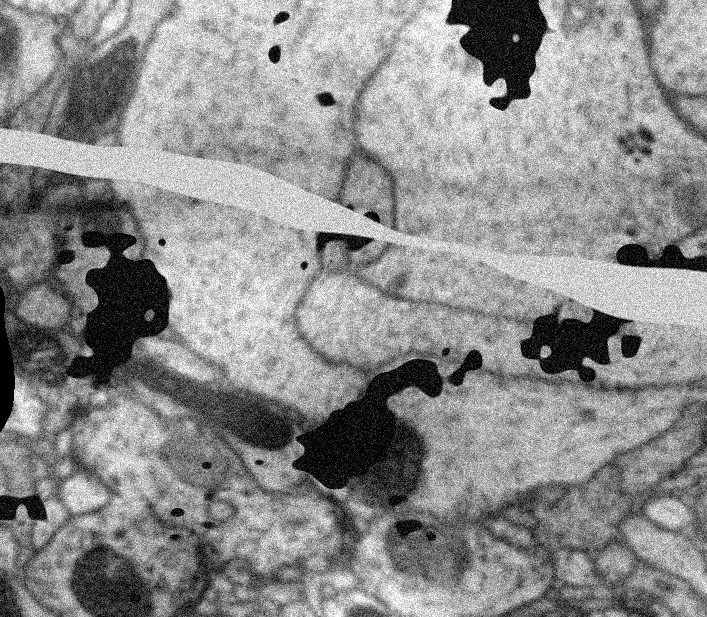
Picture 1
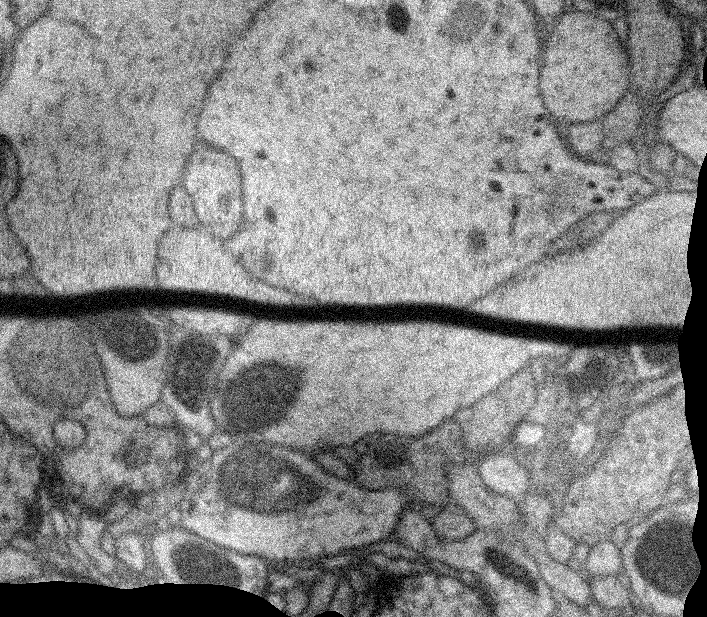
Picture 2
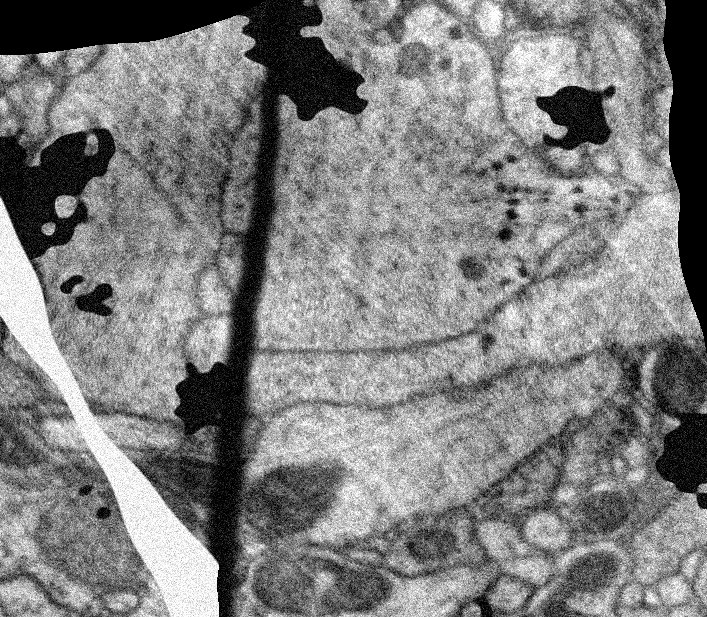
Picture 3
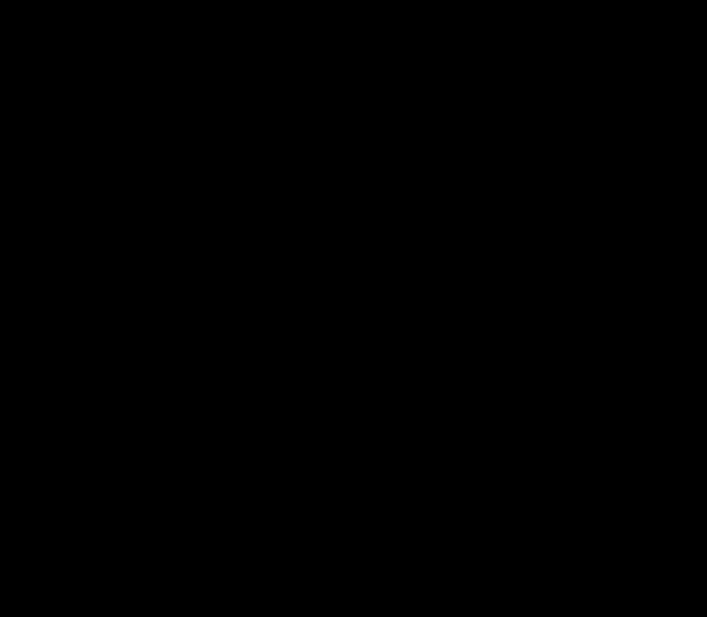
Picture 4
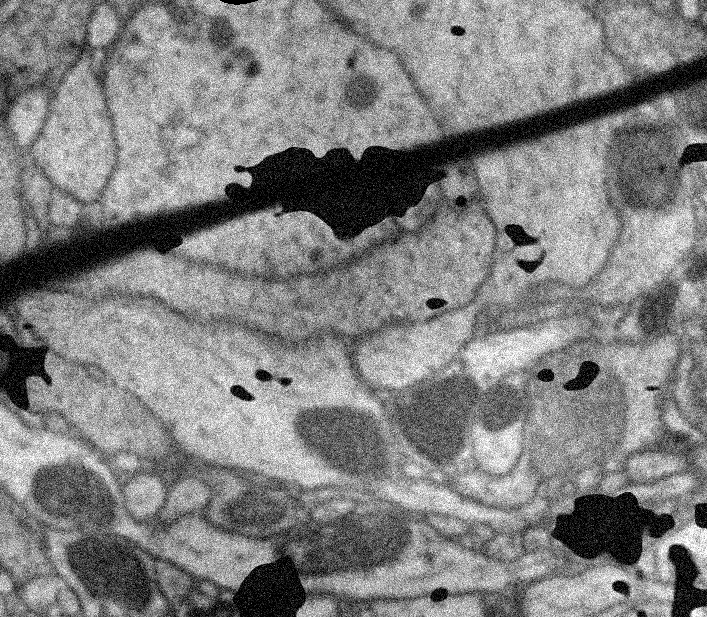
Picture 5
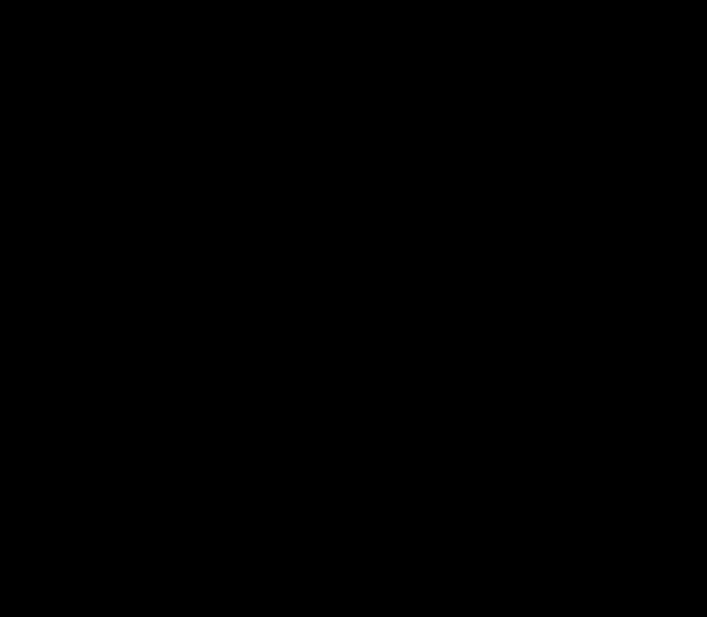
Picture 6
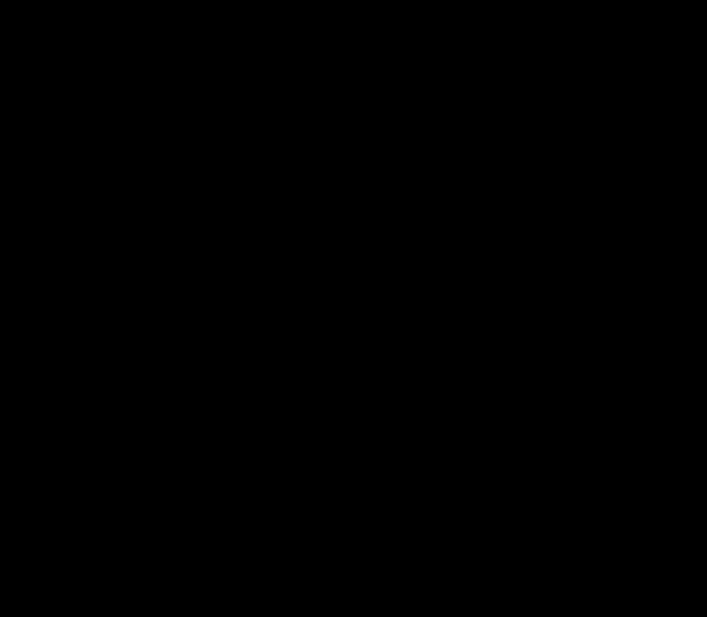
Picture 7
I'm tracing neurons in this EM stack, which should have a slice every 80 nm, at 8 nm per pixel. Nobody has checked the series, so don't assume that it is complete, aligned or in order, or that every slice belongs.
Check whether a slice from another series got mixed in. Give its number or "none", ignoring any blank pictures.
none

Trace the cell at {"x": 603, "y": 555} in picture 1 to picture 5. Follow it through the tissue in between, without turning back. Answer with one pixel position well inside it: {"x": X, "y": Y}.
{"x": 174, "y": 584}

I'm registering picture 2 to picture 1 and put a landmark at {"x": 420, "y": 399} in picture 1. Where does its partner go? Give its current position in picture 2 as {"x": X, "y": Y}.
{"x": 297, "y": 354}

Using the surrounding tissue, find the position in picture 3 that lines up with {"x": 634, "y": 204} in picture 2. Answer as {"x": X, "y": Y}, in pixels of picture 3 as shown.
{"x": 628, "y": 209}

